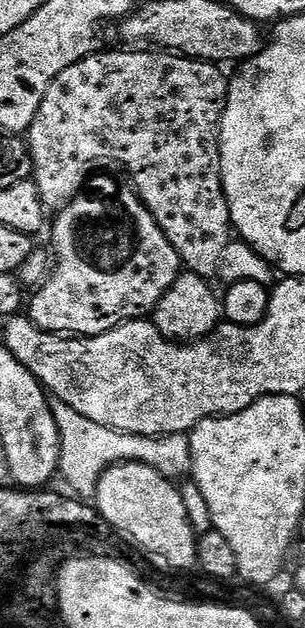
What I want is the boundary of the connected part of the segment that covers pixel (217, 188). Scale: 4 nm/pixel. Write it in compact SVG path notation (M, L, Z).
M97 50L92 56L86 56L81 62L69 66L69 70L61 70L57 78L45 90L45 102L41 102L41 110L37 110L37 118L33 118L31 127L25 133L28 148L31 149L31 171L37 190L41 194L44 205L48 209L62 210L80 195L85 188L83 175L87 172L87 156L104 156L107 160L120 160L127 167L130 183L143 200L143 204L155 215L155 221L166 234L167 241L177 250L180 261L190 271L199 276L214 277L219 270L223 247L233 239L233 225L227 195L223 189L223 171L219 161L219 126L223 123L223 110L227 107L228 77L223 77L224 69L206 60L195 60L192 56L184 56L178 52L166 50L123 50L127 52L103 52Z

